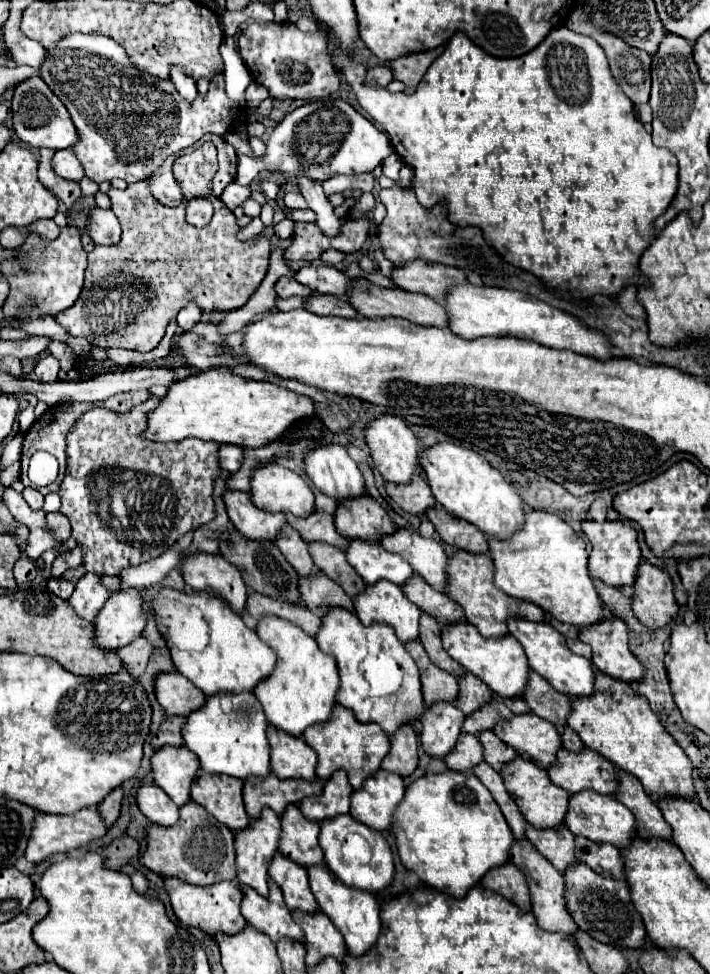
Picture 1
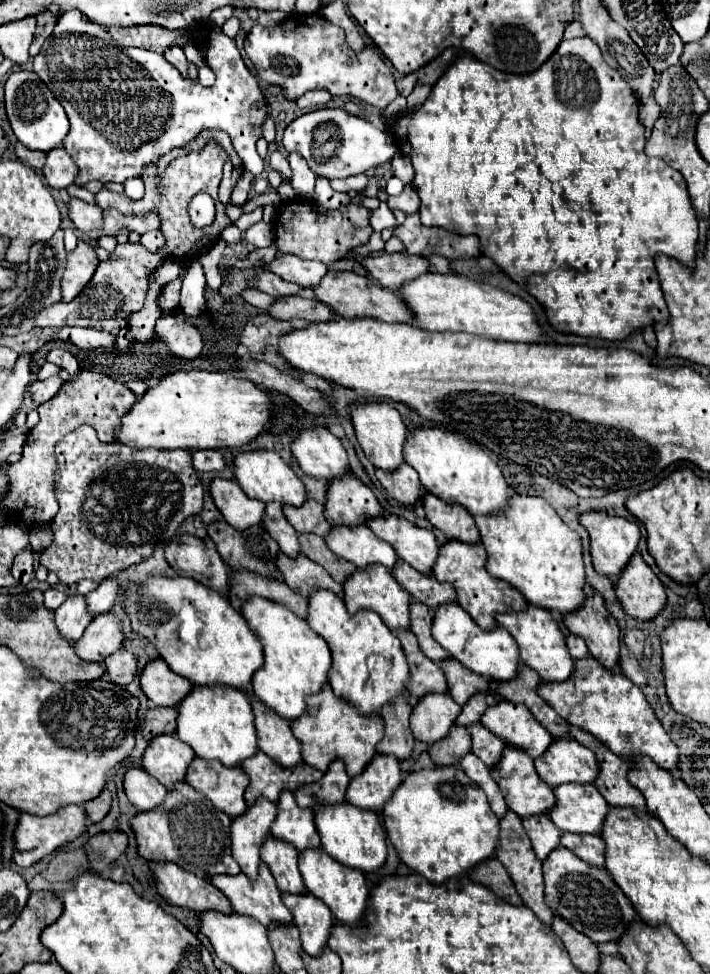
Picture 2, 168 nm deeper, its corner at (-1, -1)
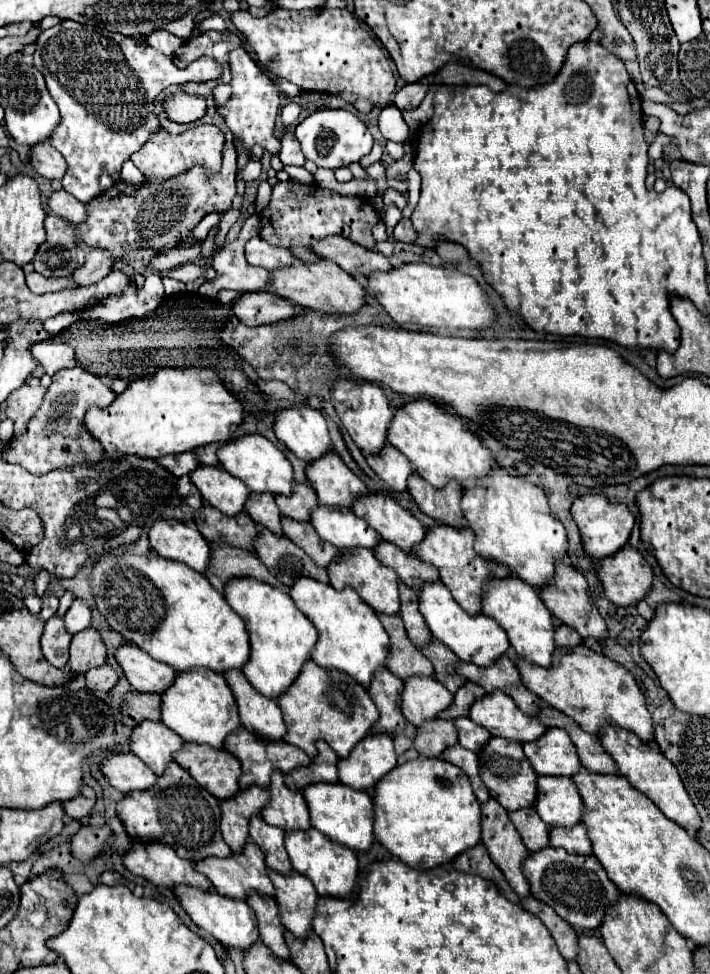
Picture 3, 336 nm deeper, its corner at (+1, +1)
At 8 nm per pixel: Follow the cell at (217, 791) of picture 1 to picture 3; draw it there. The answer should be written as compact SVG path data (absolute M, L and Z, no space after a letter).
M183 743L175 753L175 761L219 801L233 797L239 791L237 781L241 777L241 763L225 749Z

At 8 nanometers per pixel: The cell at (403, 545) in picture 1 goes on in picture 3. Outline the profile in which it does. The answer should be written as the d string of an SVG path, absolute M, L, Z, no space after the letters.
M381 493L359 497L357 503L353 503L353 513L365 519L381 539L395 543L407 553L425 537L425 527L393 497Z

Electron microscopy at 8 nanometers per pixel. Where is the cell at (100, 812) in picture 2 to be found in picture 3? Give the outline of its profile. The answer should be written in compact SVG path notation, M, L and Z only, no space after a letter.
M85 785L81 789L81 795L63 803L63 809L65 809L65 815L69 815L71 819L83 819L91 813L93 805L95 805L95 791Z

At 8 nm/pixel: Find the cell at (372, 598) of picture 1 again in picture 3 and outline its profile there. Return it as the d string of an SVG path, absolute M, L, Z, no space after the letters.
M349 549L349 553L341 553L337 561L333 561L333 565L327 565L327 573L329 573L329 583L333 589L339 591L345 585L349 585L377 613L387 613L387 615L399 613L399 605L401 605L399 603L399 577L393 569L381 565L381 561L377 561L371 549Z

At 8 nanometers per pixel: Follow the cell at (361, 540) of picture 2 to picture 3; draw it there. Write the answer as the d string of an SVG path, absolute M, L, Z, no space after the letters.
M317 505L309 523L323 541L333 543L337 549L373 549L381 541L381 537L373 533L373 527L365 525L365 521L361 521L361 517L357 517L351 509L325 509Z

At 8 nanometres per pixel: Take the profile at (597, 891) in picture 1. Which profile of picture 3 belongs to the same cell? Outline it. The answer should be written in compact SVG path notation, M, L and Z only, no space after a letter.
M545 847L531 853L523 861L523 873L529 881L531 895L555 909L575 929L597 929L605 917L605 911L613 905L619 889L607 877L603 865L593 855L571 855L565 849Z

